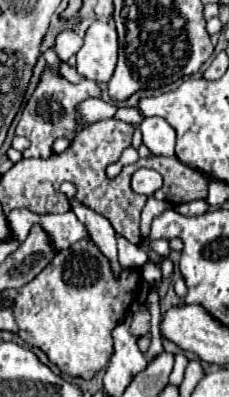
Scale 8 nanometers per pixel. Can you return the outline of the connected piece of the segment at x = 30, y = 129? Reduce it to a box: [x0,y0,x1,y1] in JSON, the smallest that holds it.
[17,68,99,154]

